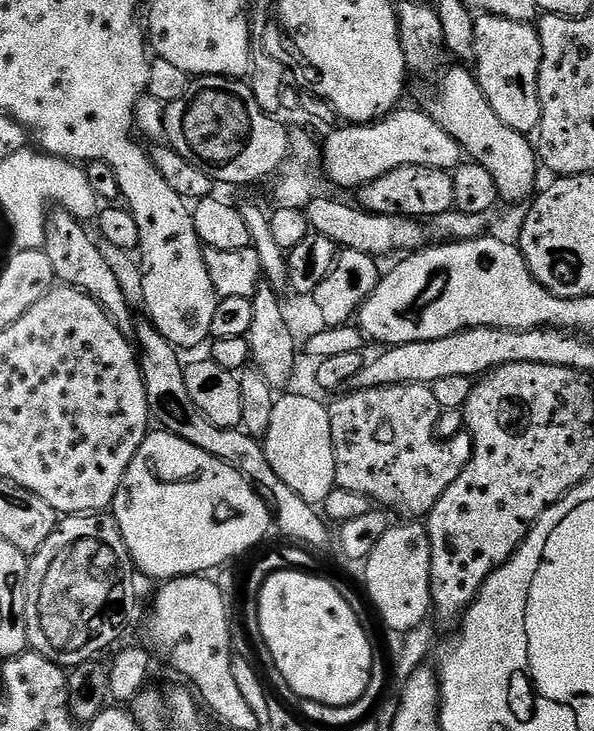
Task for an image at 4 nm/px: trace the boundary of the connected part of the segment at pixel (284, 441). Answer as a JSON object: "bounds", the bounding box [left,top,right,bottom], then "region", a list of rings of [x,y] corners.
{"bounds":[262,395,336,505],"region":[[[281,395],[270,418],[270,430],[263,436],[262,443],[270,466],[274,466],[274,474],[278,474],[278,478],[282,478],[282,482],[286,482],[286,486],[290,486],[290,490],[294,490],[294,494],[301,496],[307,504],[323,505],[325,498],[336,487],[336,459],[330,434],[328,404],[312,396]]]}

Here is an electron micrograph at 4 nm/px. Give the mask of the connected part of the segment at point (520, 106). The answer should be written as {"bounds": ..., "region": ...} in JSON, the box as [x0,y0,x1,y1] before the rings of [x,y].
{"bounds":[474,16,542,134],"region":[[[476,16],[474,26],[476,50],[474,53],[474,75],[482,86],[482,94],[494,106],[494,114],[510,126],[532,134],[540,127],[540,99],[538,98],[538,74],[542,62],[540,33],[531,23],[514,22],[505,16]]]}

